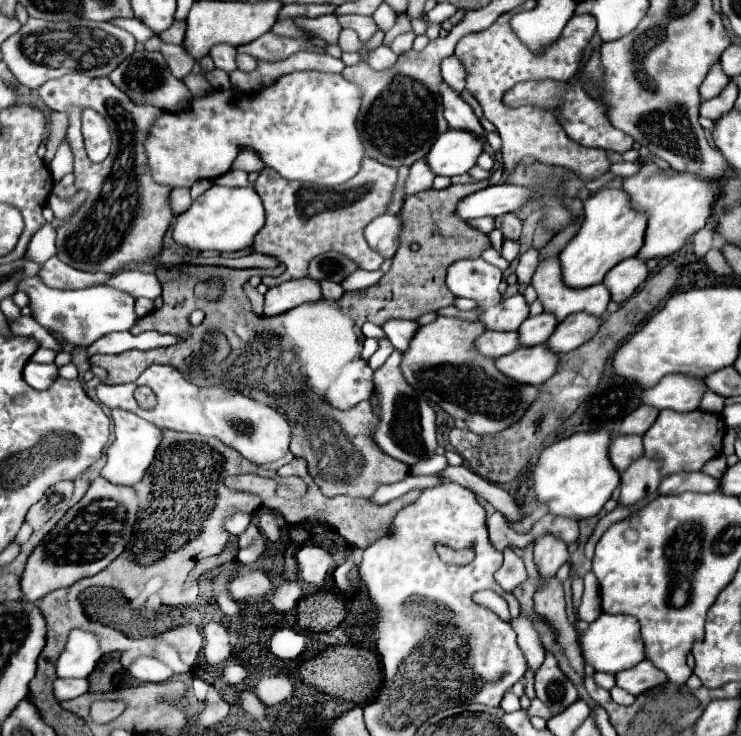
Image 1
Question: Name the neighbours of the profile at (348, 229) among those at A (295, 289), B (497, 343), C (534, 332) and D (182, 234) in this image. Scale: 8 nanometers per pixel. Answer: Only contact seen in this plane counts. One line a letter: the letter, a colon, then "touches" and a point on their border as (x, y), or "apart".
A: touches (287, 280)
B: apart
C: apart
D: touches (263, 211)

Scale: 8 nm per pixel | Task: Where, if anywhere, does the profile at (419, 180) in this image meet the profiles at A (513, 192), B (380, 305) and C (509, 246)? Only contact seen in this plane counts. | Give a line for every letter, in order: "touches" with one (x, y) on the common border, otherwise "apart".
A: apart
B: touches (419, 192)
C: apart

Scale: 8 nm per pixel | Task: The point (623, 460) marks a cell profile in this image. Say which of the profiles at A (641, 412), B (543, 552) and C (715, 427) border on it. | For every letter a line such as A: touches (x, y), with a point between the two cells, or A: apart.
A: touches (629, 435)
B: apart
C: touches (642, 444)

